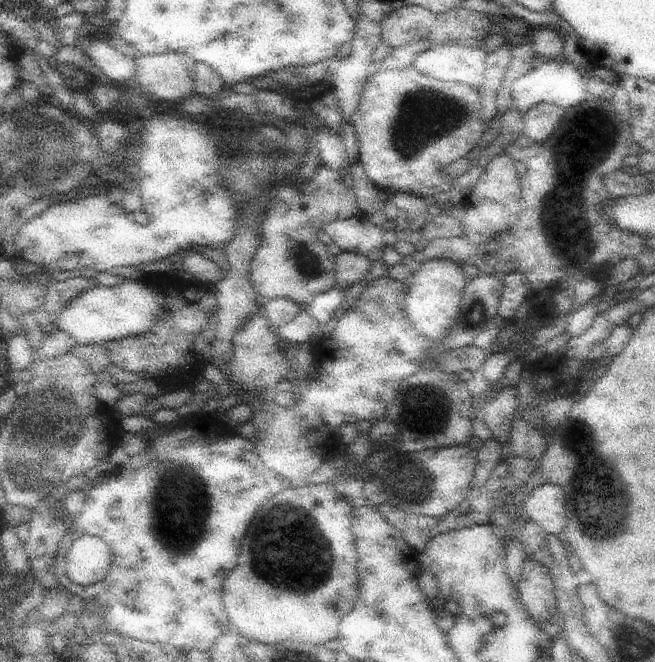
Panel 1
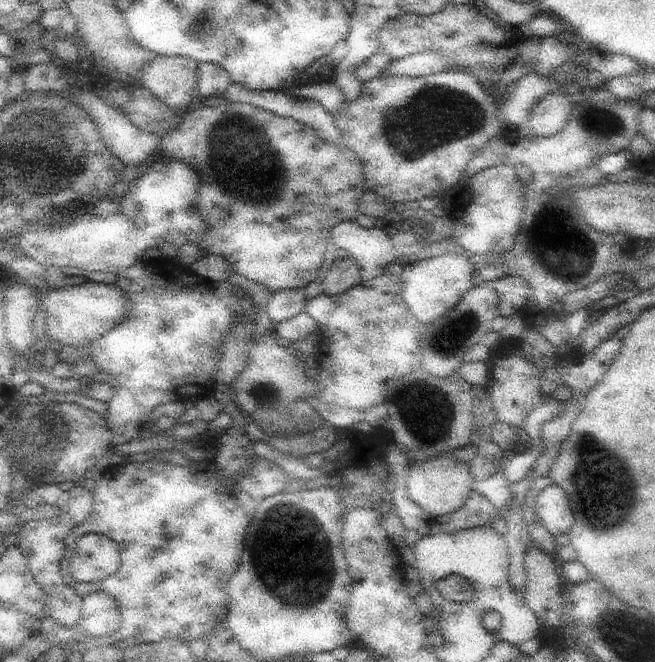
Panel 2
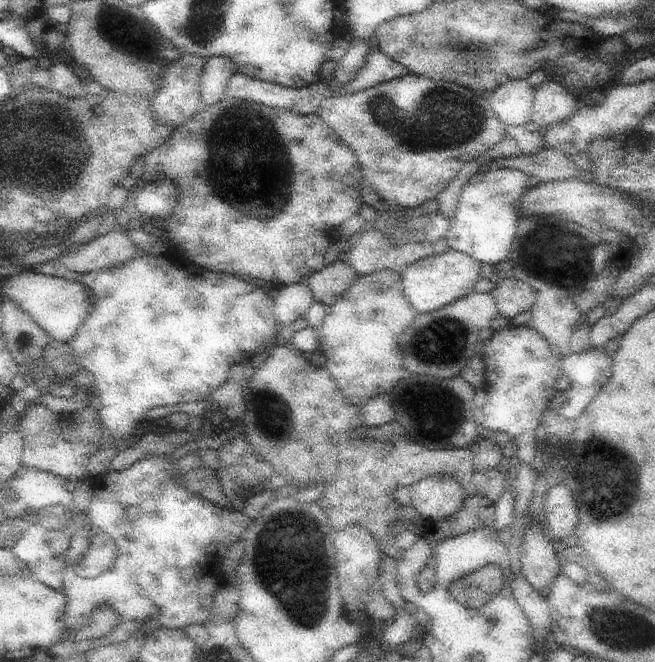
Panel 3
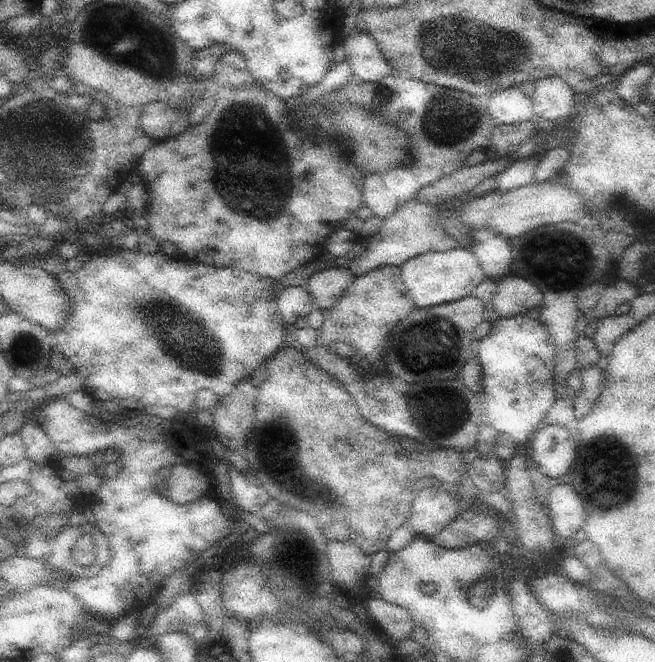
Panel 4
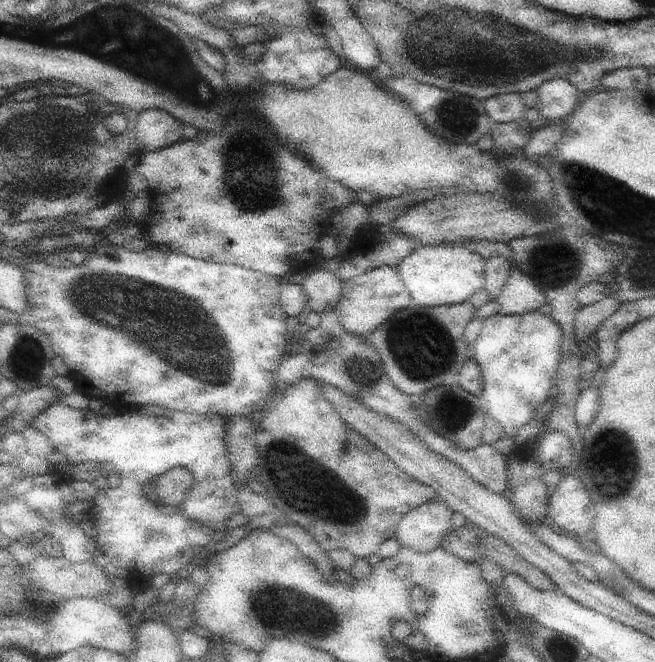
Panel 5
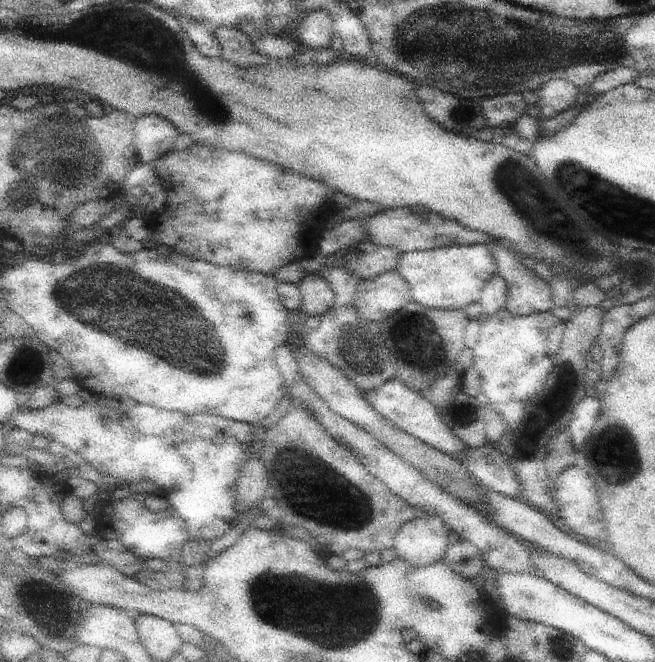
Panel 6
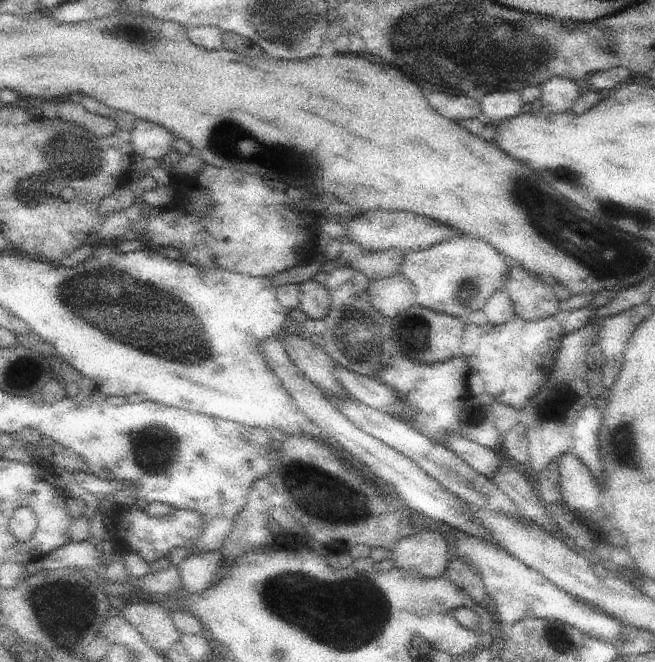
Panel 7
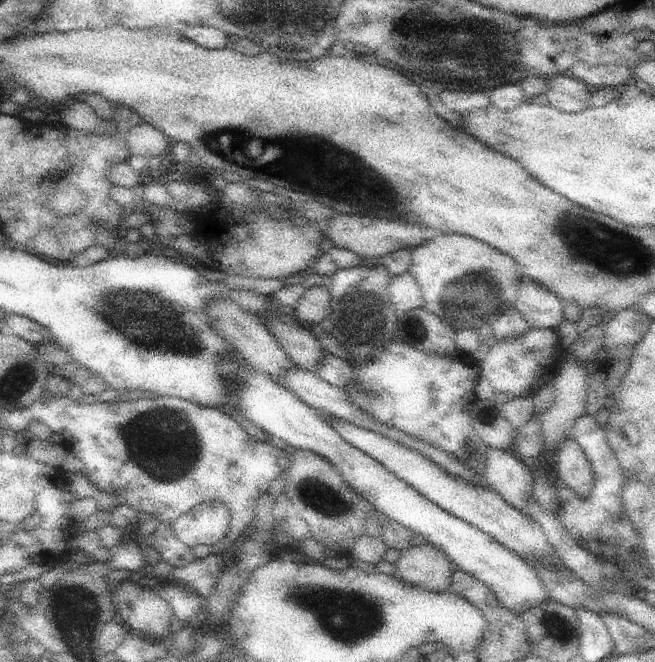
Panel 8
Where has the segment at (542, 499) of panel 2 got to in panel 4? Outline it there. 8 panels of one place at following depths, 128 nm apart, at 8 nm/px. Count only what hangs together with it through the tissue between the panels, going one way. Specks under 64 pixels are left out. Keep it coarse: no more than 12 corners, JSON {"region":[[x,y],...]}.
{"region":[[558,484],[546,504],[557,536],[574,539],[588,510],[572,488]]}

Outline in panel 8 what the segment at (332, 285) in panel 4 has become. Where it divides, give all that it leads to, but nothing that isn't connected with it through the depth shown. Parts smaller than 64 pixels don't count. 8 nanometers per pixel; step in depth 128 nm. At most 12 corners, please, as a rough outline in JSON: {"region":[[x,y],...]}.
{"region":[[324,285],[307,288],[294,308],[308,327],[329,318],[331,294]]}

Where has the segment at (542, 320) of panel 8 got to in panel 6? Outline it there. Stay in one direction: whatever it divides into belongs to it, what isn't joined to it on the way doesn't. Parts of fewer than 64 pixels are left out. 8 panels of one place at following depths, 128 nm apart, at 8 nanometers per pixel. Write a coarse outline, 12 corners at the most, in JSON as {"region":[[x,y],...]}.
{"region":[[500,242],[487,247],[508,290],[507,311],[555,308],[552,289]]}

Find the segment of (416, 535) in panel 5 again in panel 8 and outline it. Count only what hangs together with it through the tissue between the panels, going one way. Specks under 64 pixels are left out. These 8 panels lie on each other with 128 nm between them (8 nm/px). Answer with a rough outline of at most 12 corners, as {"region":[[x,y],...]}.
{"region":[[426,540],[401,550],[399,577],[428,592],[452,591],[452,561]]}

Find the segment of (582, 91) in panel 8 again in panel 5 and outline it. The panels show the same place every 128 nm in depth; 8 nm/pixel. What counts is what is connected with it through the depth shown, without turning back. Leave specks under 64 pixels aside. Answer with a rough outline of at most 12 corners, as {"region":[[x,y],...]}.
{"region":[[559,78],[536,89],[535,108],[551,122],[569,119],[583,98]]}

